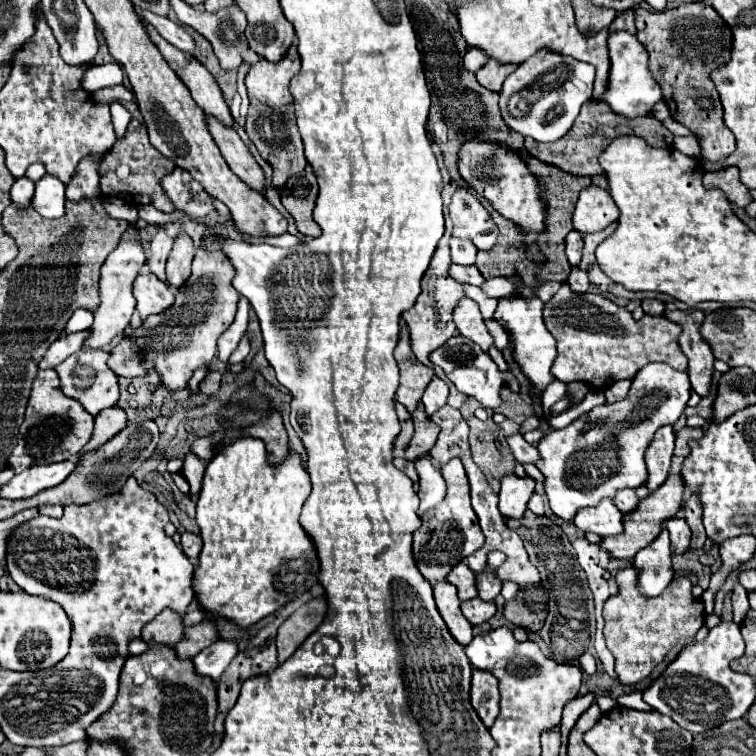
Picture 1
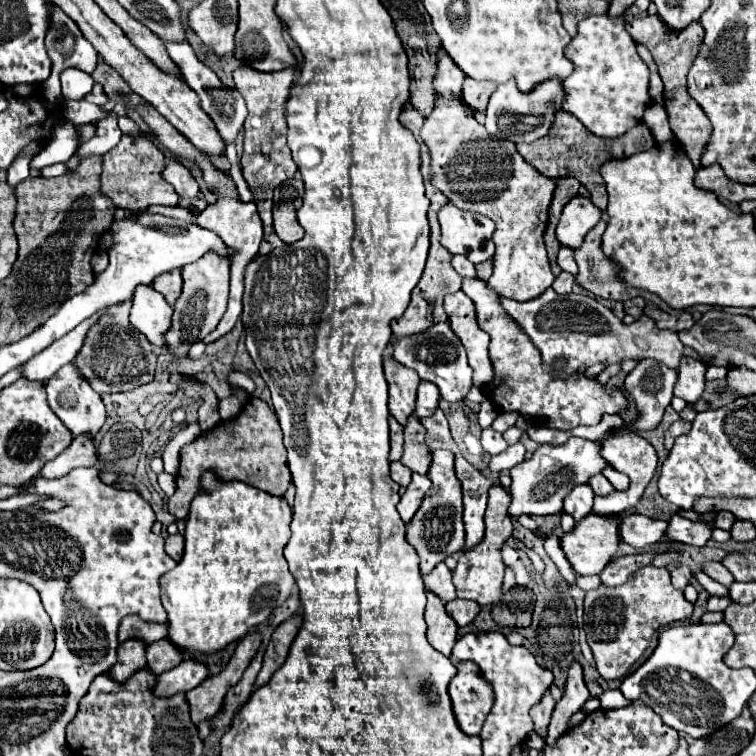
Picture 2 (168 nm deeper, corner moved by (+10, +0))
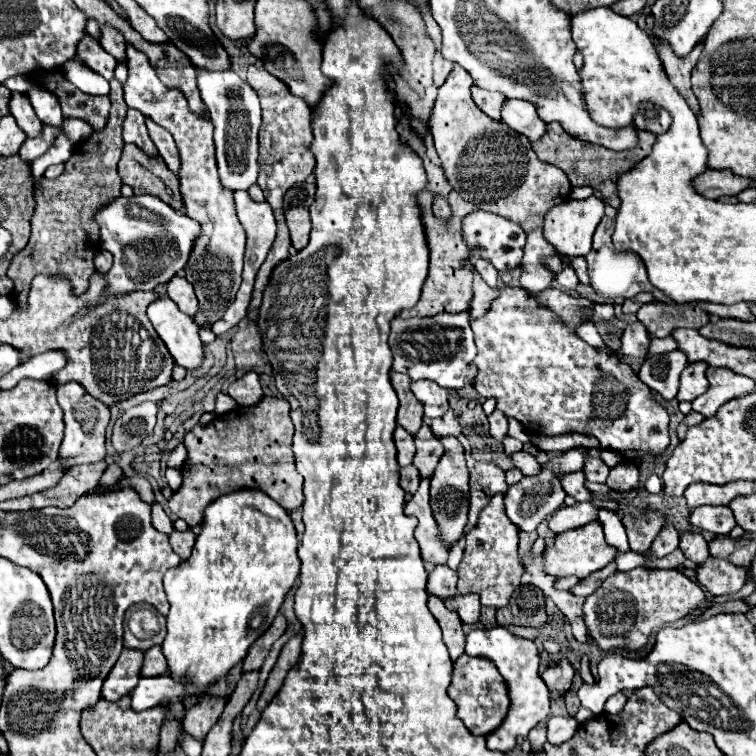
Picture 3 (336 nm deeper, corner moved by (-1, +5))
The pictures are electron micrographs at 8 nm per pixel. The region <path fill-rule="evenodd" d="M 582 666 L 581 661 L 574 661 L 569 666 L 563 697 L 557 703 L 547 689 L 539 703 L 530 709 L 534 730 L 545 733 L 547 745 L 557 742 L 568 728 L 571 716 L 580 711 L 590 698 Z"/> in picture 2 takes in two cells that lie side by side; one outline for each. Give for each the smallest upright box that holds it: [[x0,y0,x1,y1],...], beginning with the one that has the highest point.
[[544,661,590,745],[530,689,556,732]]

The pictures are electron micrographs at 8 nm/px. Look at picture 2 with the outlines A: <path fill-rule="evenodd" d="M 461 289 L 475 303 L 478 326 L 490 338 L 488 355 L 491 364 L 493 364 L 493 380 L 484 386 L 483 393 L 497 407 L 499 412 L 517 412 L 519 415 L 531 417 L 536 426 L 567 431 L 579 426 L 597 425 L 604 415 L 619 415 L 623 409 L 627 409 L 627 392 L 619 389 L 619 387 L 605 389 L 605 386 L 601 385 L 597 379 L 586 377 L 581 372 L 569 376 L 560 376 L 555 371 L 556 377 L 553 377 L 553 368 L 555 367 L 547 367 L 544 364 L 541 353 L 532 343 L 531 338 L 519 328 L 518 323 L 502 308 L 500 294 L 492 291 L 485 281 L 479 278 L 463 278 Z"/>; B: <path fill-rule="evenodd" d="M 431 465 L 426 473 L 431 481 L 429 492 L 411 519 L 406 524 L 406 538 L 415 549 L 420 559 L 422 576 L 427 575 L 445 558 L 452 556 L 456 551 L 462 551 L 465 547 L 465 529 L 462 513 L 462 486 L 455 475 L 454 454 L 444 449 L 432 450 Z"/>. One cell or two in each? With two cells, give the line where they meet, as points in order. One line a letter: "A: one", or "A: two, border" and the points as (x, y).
A: one
B: one

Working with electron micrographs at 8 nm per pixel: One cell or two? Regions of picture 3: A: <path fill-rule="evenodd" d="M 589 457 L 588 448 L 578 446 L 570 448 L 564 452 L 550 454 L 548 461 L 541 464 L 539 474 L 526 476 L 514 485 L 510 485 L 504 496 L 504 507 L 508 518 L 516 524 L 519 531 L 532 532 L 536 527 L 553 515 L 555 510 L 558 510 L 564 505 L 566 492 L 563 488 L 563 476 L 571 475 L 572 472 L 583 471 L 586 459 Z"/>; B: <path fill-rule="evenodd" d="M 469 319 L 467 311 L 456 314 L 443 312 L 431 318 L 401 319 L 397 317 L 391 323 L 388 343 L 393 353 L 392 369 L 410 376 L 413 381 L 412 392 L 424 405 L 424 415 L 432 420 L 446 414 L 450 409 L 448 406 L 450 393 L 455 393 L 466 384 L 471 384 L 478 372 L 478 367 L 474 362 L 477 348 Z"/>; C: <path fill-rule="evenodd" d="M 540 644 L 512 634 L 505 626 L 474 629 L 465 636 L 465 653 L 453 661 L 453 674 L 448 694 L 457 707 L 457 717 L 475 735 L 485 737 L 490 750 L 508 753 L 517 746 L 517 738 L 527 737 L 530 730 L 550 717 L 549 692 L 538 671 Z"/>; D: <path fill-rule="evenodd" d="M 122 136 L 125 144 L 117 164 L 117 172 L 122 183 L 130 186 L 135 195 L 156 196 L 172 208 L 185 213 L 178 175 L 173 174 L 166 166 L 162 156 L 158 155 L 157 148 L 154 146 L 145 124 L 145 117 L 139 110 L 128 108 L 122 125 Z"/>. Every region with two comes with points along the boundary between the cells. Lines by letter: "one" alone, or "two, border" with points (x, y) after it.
A: one
B: two, border (413, 381), (423, 378), (431, 379), (450, 392)
C: two, border (464, 653), (487, 657), (494, 664), (507, 689), (507, 711), (500, 723), (484, 736)
D: two, border (125, 143), (135, 143), (147, 153), (151, 155), (157, 154)

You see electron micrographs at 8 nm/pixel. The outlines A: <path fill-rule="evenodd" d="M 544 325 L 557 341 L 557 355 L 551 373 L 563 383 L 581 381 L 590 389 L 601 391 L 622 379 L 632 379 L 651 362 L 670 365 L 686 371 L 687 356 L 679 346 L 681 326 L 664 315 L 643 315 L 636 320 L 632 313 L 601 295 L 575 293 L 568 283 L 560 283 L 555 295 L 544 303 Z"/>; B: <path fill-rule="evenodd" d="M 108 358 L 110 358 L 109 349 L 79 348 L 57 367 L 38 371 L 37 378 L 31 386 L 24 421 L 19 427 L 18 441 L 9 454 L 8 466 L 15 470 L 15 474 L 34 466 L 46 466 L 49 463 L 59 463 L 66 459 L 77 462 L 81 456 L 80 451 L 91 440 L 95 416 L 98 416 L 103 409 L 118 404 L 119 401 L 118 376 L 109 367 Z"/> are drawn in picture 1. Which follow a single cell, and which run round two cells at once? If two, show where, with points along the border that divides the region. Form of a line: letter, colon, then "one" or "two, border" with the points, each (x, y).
A: one
B: two, border (54, 368), (59, 379), (59, 388), (94, 416)

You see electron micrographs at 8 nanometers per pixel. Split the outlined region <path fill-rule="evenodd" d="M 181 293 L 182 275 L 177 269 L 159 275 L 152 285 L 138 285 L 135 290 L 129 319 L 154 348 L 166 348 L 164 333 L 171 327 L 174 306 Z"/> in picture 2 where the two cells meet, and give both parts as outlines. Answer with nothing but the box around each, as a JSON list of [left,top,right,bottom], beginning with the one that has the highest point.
[[152,270,182,306],[130,285,174,348]]

